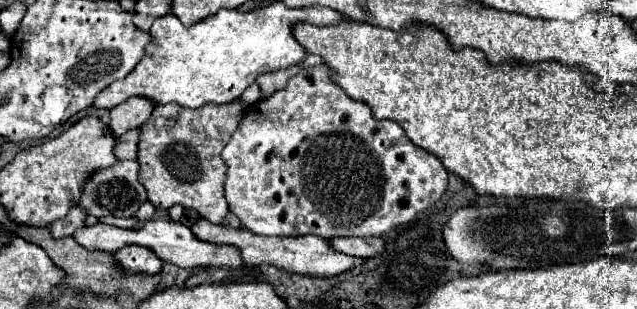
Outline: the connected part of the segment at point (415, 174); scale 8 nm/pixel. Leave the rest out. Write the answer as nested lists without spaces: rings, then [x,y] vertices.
[[[316,65],[316,67],[306,67],[300,73],[296,73],[288,85],[280,91],[276,91],[274,95],[260,99],[258,103],[250,105],[238,125],[238,129],[234,131],[230,143],[224,147],[222,151],[222,159],[226,163],[226,187],[224,187],[224,195],[226,201],[230,205],[230,211],[240,219],[242,227],[256,233],[256,235],[272,235],[272,237],[302,237],[302,235],[316,235],[322,237],[326,241],[330,241],[330,237],[382,237],[390,231],[402,231],[404,227],[410,227],[426,209],[434,207],[442,195],[446,193],[446,185],[448,185],[448,171],[444,169],[444,165],[440,163],[438,157],[434,157],[432,153],[420,149],[418,145],[410,143],[410,139],[406,137],[406,133],[400,129],[400,125],[396,125],[394,121],[380,121],[372,115],[370,107],[362,101],[354,101],[350,99],[334,81],[334,71],[328,71],[326,65]]]

